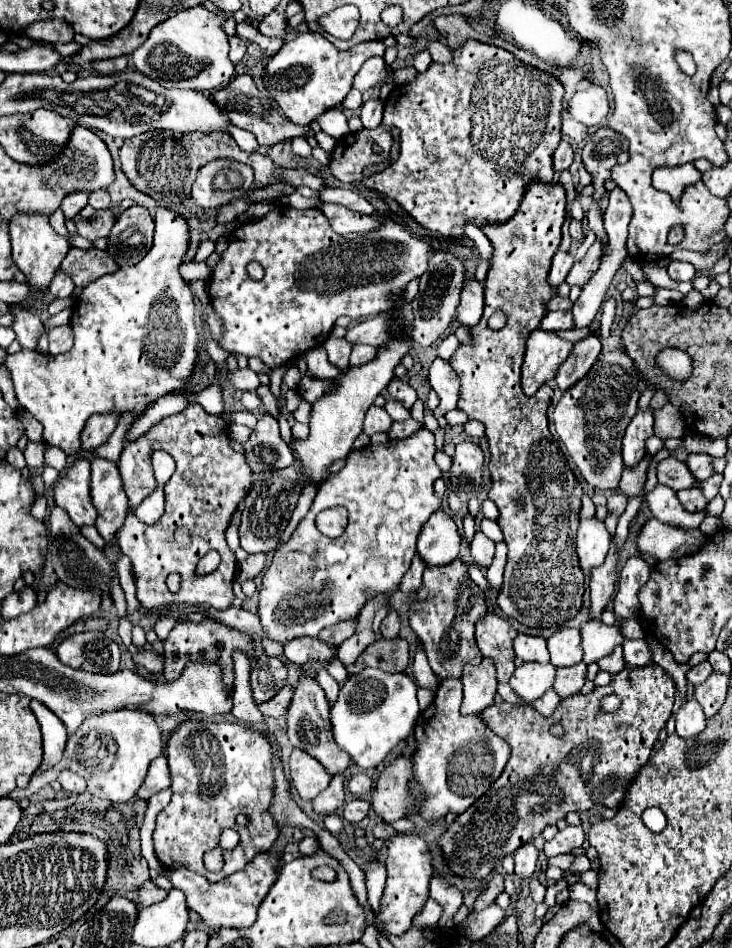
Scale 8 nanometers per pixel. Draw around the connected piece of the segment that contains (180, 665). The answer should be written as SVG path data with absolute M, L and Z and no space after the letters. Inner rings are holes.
M202 619L200 623L180 621L170 631L168 639L164 641L164 657L166 657L164 677L166 679L176 679L190 661L216 661L224 671L226 683L232 685L234 683L234 665L232 665L232 651L234 649L242 649L248 657L254 655L254 643L250 641L250 637L240 633L240 631L234 631L234 629L226 627L220 621L214 621L214 619Z

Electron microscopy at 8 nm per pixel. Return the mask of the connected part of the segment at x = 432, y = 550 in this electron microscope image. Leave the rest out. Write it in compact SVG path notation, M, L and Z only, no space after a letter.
M438 509L424 523L418 537L418 555L426 565L446 565L458 557L460 533L454 519Z

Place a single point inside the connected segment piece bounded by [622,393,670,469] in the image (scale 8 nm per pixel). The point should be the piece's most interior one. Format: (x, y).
(641, 427)

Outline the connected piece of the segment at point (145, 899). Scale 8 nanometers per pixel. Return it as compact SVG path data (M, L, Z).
M146 881L144 885L140 885L140 889L138 889L138 897L140 897L140 907L150 907L150 905L154 905L154 903L160 903L160 901L164 901L166 899L166 891L164 889L160 889L158 885L154 885L154 881Z

